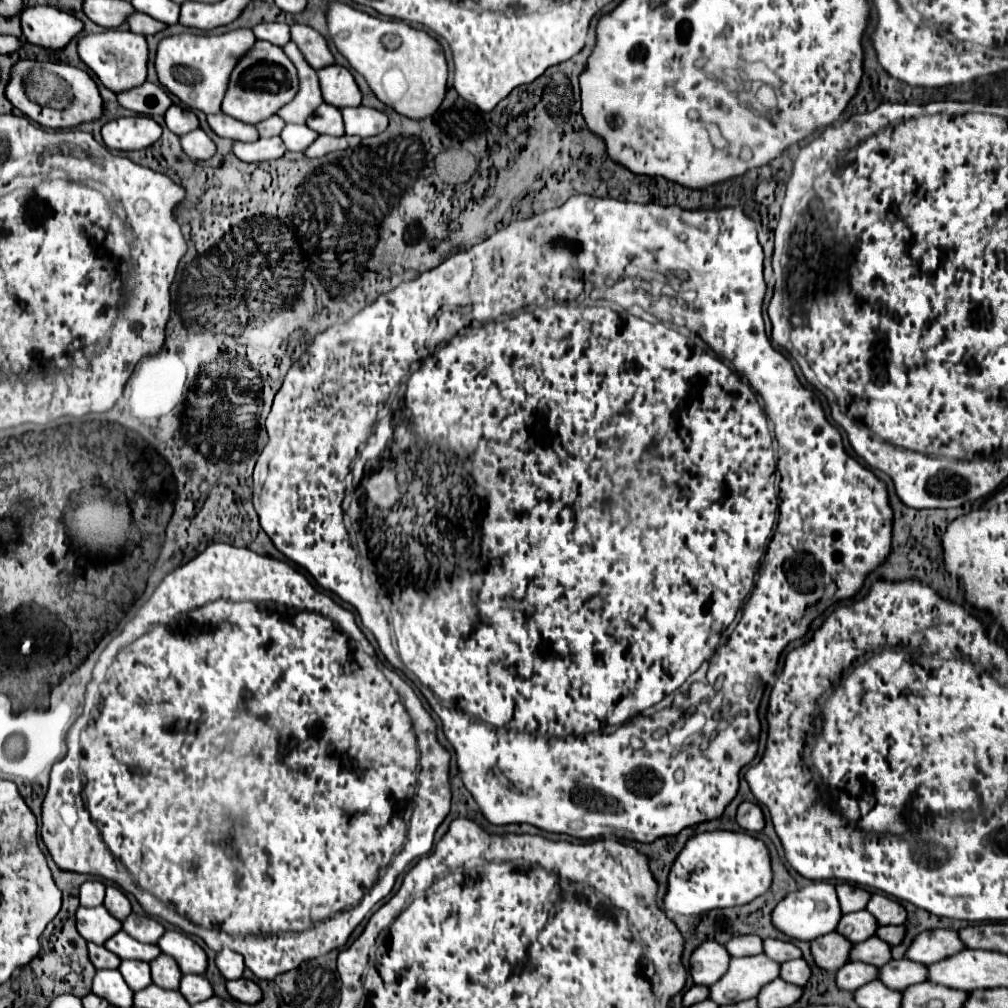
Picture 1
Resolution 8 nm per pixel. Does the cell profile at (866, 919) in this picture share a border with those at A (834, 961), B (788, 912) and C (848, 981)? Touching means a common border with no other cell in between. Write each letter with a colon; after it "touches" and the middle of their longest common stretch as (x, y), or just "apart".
A: touches (846, 936)
B: touches (839, 922)
C: apart

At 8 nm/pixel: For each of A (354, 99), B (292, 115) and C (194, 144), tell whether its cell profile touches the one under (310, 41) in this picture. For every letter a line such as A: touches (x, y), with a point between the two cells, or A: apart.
A: touches (325, 67)
B: touches (303, 55)
C: apart

